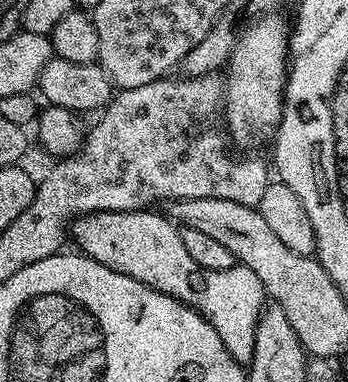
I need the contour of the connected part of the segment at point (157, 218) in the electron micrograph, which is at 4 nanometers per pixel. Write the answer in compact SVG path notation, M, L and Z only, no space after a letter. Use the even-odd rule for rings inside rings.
M152 209L111 212L100 210L75 218L71 223L71 238L91 260L131 276L201 313L219 332L219 340L231 352L236 362L248 364L253 358L255 332L261 311L267 305L267 295L260 278L243 265L234 264L216 272L206 272L187 253L181 231L164 213L152 214Z

